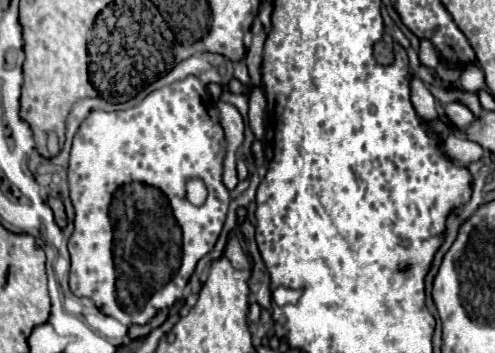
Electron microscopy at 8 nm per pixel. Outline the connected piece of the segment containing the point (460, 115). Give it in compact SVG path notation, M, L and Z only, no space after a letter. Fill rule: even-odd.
M454 101L454 103L450 103L450 105L446 105L444 107L444 113L456 123L456 127L458 129L468 129L468 125L476 119L474 115L472 115L472 111L464 105L464 103L460 103L460 101Z

